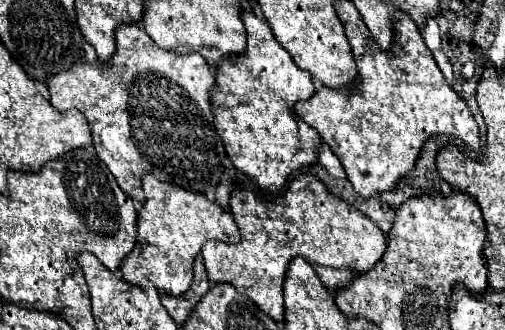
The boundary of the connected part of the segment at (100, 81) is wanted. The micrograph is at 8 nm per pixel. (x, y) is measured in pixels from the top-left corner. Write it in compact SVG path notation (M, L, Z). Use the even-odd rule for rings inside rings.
M122 24L116 28L116 52L108 62L96 60L90 64L80 60L80 64L74 64L68 72L50 76L46 86L50 92L50 104L54 104L56 110L64 112L76 108L86 116L98 158L108 166L118 180L118 186L130 198L144 202L140 178L146 172L154 172L154 176L160 176L162 180L180 184L186 190L206 194L214 200L214 190L224 172L222 162L226 160L226 152L212 124L210 90L214 86L214 74L200 54L162 50L140 24Z

